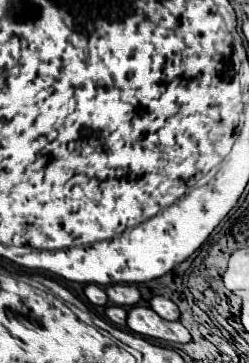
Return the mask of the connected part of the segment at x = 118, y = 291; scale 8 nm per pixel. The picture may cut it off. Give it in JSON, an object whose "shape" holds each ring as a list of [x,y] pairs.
{"shape":[[[114,284],[114,286],[108,286],[106,288],[106,294],[110,298],[112,304],[118,304],[118,306],[138,306],[140,300],[142,300],[142,294],[136,286],[124,286],[124,284]]]}

